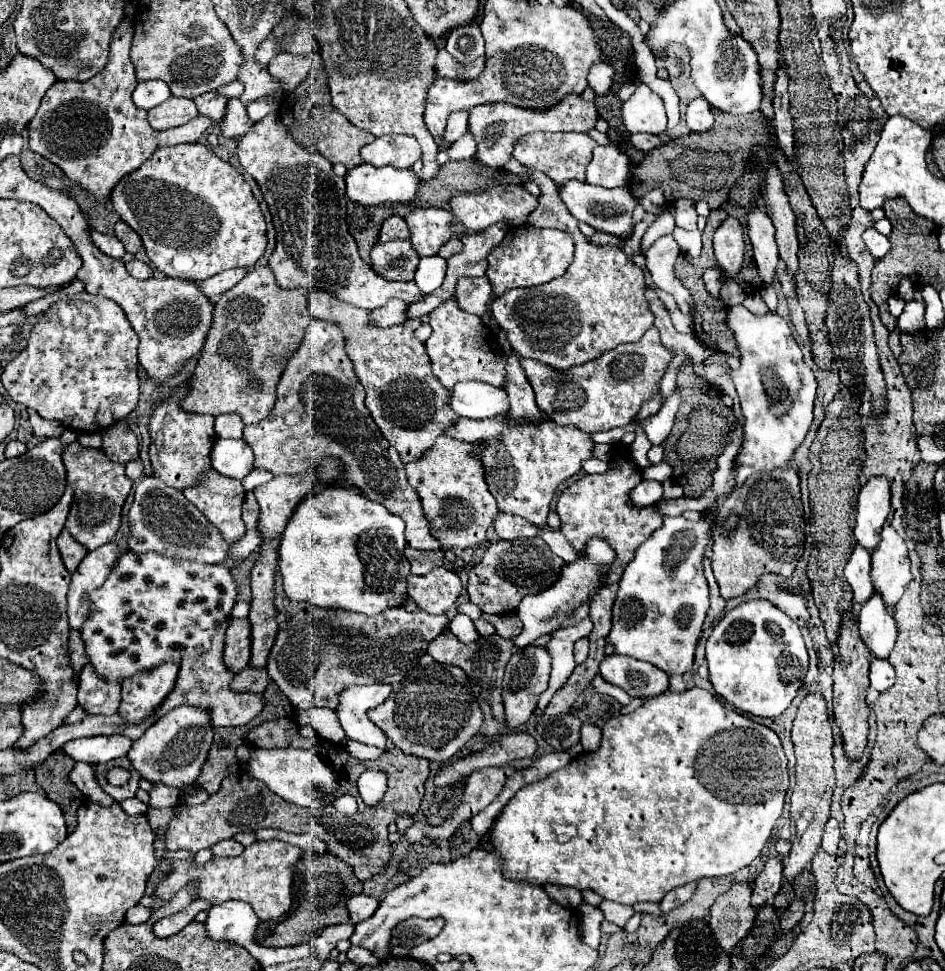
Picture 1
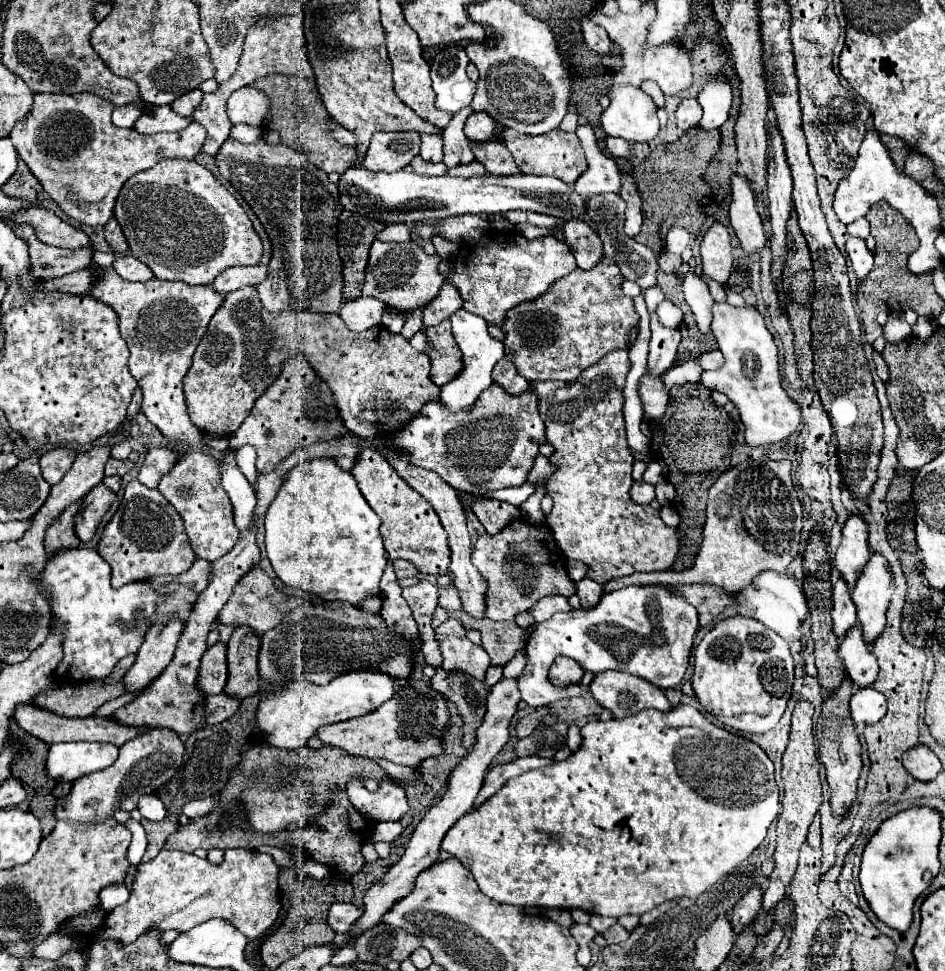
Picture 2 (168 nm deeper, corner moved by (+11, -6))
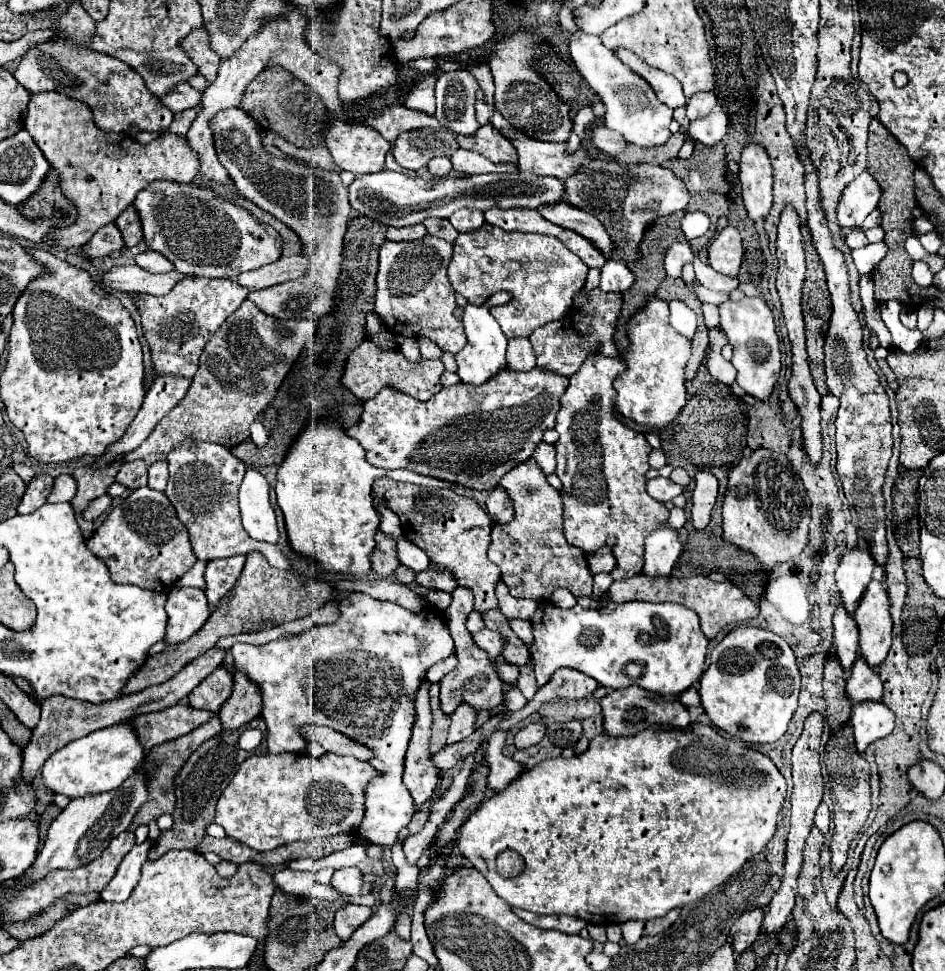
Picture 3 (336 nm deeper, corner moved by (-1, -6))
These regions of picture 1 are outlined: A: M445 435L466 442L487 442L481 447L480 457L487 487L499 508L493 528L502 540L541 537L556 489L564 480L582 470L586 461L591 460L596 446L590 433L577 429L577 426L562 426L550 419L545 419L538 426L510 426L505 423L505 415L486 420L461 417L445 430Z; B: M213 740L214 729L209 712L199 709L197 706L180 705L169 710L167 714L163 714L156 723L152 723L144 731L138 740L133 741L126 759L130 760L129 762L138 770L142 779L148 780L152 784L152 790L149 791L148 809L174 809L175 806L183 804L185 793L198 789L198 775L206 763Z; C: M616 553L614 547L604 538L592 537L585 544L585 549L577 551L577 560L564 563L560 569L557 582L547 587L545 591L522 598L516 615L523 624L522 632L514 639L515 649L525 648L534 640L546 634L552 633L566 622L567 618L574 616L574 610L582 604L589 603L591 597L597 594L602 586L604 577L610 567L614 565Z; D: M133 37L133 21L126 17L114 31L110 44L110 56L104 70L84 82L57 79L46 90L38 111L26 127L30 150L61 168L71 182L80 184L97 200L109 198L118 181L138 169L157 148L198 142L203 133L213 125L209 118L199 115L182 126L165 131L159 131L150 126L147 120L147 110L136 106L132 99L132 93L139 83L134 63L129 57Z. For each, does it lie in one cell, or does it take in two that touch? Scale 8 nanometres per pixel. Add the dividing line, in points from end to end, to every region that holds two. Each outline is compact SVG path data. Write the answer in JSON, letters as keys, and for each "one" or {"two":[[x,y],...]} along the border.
{"A":{"two":[[499,511],[521,516],[541,529]]},"B":{"two":[[151,783],[153,781],[161,781],[168,785],[176,786],[184,793]]},"C":"one","D":"one"}

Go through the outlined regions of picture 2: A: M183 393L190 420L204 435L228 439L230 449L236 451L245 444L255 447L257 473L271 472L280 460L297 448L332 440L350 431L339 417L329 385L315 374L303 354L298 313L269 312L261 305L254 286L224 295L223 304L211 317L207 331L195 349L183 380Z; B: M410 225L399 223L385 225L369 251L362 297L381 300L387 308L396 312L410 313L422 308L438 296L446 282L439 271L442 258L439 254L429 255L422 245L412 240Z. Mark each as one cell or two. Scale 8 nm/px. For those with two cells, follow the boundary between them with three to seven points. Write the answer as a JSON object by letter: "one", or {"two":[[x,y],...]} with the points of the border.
{"A":{"two":[[301,351],[289,357],[281,365],[277,377],[254,402],[250,412],[228,439]]},"B":{"two":[[376,239],[378,238],[382,241],[405,241],[411,239]]}}

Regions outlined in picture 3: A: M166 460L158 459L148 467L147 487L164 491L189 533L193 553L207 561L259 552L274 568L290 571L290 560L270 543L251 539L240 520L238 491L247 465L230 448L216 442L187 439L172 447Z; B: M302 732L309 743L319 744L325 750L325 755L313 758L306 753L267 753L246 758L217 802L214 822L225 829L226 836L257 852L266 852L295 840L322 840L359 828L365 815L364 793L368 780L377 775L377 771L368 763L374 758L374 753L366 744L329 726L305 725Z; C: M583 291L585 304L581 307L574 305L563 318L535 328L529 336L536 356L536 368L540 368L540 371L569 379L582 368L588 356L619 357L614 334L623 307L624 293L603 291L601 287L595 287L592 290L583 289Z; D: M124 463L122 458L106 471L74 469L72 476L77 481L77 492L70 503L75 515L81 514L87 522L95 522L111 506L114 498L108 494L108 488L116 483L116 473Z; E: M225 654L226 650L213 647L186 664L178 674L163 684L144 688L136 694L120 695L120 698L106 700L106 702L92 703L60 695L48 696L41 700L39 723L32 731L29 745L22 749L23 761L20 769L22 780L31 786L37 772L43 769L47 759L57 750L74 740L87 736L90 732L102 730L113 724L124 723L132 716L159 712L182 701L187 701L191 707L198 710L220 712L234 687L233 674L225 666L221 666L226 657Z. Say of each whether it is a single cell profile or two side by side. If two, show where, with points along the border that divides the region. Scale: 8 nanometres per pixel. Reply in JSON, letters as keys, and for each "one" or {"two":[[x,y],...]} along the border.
{"A":{"two":[[166,459],[168,474],[164,490]]},"B":{"two":[[326,753],[351,755],[367,762]]},"C":"one","D":{"two":[[107,493],[105,492],[95,497],[82,514]]},"E":{"two":[[220,665],[211,671],[188,694],[187,700]]}}

